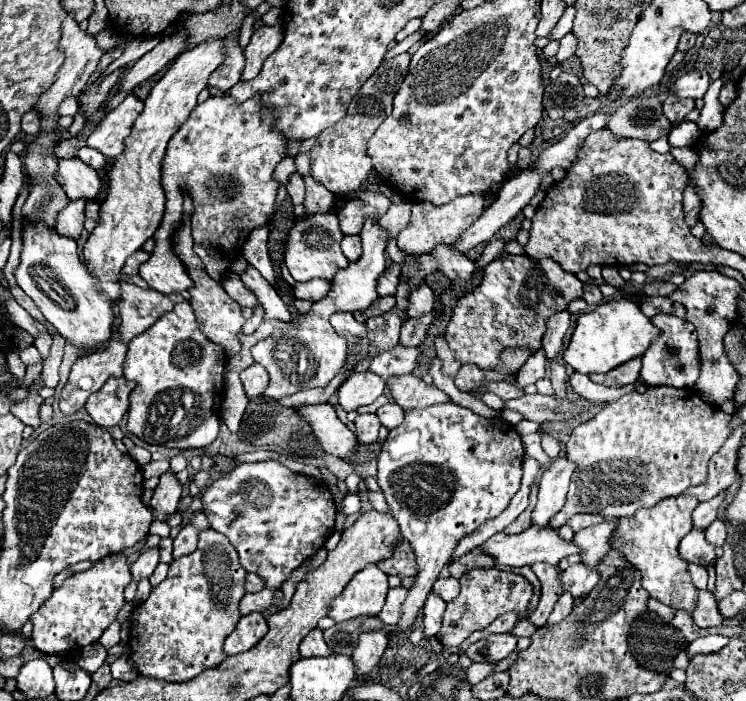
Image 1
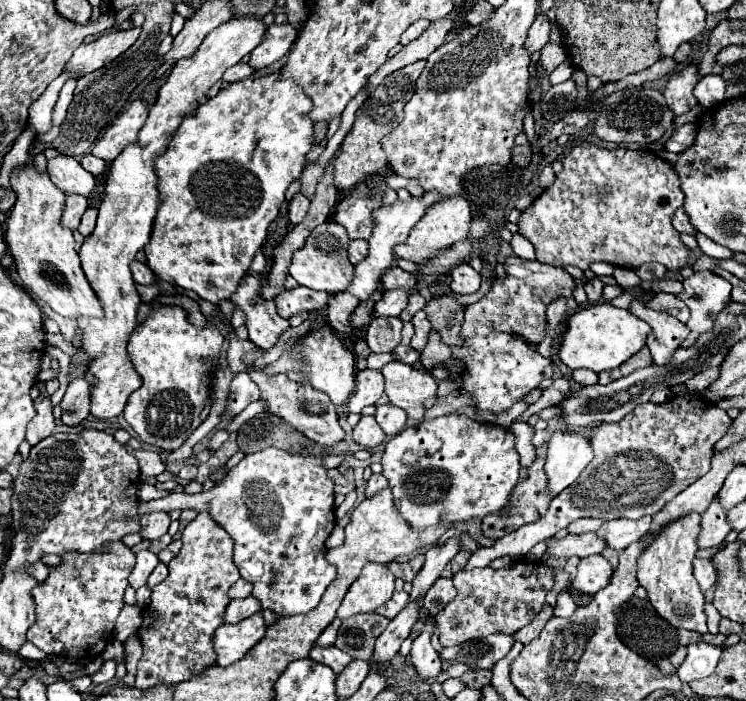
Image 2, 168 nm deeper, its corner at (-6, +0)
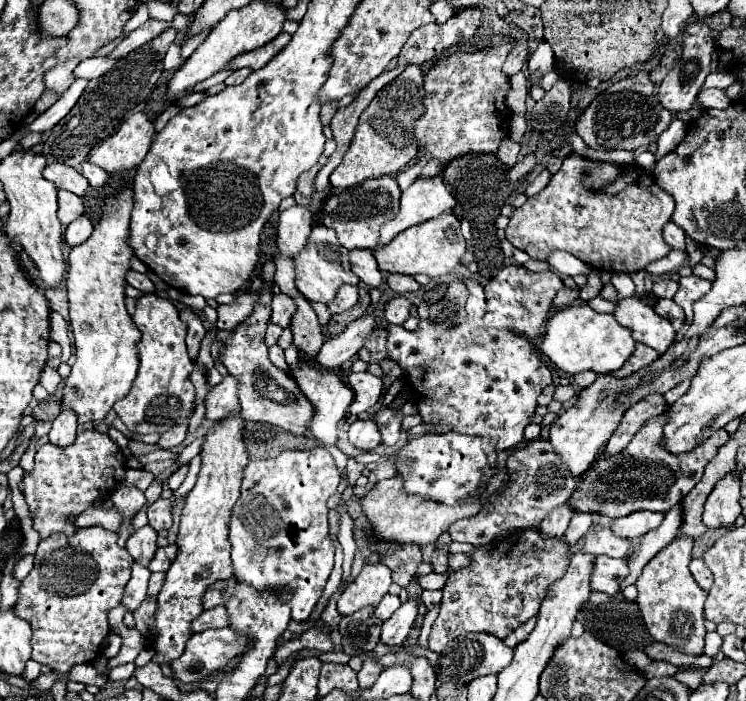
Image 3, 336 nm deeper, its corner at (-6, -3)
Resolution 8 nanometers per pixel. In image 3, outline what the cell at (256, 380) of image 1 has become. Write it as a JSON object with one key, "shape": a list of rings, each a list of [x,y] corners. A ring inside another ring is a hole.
{"shape":[[[226,375],[218,385],[210,387],[208,395],[204,397],[206,419],[220,421],[228,417],[238,407],[238,383]]]}

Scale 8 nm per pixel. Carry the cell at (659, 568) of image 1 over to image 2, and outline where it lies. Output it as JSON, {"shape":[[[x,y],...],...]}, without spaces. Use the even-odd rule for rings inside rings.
{"shape":[[[690,512],[690,516],[682,516],[666,526],[662,526],[660,532],[650,534],[650,538],[642,538],[644,550],[638,558],[638,582],[648,590],[648,600],[652,602],[654,610],[668,620],[674,628],[686,628],[686,630],[696,630],[696,632],[708,632],[706,628],[706,614],[704,614],[704,594],[700,592],[700,586],[692,574],[692,560],[696,556],[696,536],[700,532],[700,514]]]}

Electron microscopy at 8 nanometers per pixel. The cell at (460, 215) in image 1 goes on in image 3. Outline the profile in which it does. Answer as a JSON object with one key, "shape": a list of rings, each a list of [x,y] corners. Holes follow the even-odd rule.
{"shape":[[[442,213],[426,223],[414,225],[402,233],[398,233],[392,243],[386,247],[378,247],[374,257],[378,261],[380,271],[388,273],[402,273],[402,275],[416,275],[424,273],[428,277],[442,277],[448,275],[464,257],[466,241],[460,233],[460,221],[452,213]]]}

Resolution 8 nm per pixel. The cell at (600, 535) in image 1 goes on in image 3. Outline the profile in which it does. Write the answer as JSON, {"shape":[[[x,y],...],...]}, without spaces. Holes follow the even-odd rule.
{"shape":[[[634,511],[634,515],[626,515],[616,519],[612,525],[612,533],[618,537],[626,537],[630,541],[638,541],[648,531],[656,529],[664,519],[664,513],[654,511]]]}

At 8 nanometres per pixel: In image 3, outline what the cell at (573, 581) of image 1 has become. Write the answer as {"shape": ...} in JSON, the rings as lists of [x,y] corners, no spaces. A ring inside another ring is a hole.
{"shape":[[[606,555],[596,557],[592,573],[592,591],[602,591],[608,595],[618,593],[622,579],[628,575],[628,565],[624,559],[612,559]]]}

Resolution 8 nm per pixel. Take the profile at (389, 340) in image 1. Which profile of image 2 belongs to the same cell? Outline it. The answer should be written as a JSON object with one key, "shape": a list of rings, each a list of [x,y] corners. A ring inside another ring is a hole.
{"shape":[[[378,316],[366,328],[366,342],[372,352],[394,352],[394,348],[400,344],[400,332],[400,318]]]}

